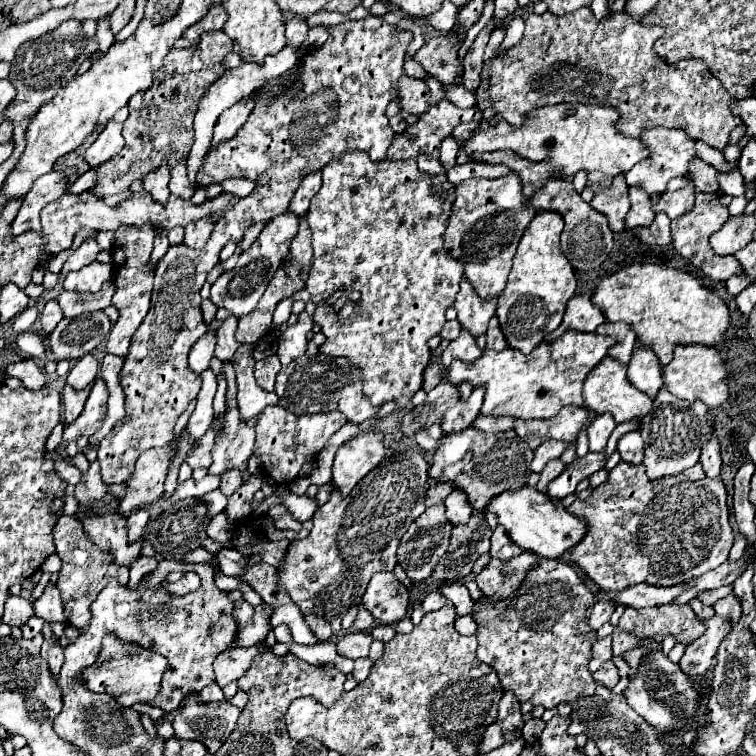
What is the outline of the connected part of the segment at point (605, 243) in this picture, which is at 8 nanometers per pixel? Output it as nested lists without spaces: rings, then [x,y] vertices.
[[[559,179],[549,181],[541,191],[537,191],[533,195],[531,203],[533,203],[535,209],[557,211],[557,213],[563,215],[565,231],[561,235],[561,251],[575,269],[579,269],[579,271],[597,269],[609,257],[609,253],[613,249],[613,231],[607,225],[607,217],[597,213],[589,203],[585,203],[581,199],[581,195],[575,191],[571,179],[567,179],[567,181],[559,181]]]

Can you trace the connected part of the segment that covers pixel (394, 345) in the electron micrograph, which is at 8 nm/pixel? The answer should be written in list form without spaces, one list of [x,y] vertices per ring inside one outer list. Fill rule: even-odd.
[[[343,153],[343,155],[335,157],[331,163],[325,165],[325,169],[323,169],[323,185],[321,185],[319,193],[311,199],[311,207],[309,207],[309,213],[307,213],[309,227],[311,227],[311,233],[313,233],[313,251],[315,251],[311,269],[303,271],[299,265],[291,265],[291,263],[285,265],[285,271],[291,273],[291,277],[303,279],[305,289],[309,291],[311,301],[315,303],[313,321],[321,325],[321,333],[325,335],[325,343],[319,347],[319,351],[325,353],[325,355],[331,355],[331,357],[345,357],[349,361],[349,365],[361,369],[361,375],[363,375],[363,393],[371,399],[373,405],[385,405],[389,401],[395,401],[397,409],[405,409],[411,403],[411,397],[423,385],[423,369],[427,367],[427,363],[431,359],[427,341],[433,335],[437,335],[441,331],[441,327],[445,325],[445,321],[447,321],[445,319],[445,311],[449,307],[453,307],[455,295],[459,291],[459,283],[463,279],[463,265],[455,257],[451,257],[447,253],[447,249],[443,247],[443,233],[447,229],[447,219],[451,215],[453,201],[455,201],[455,185],[449,183],[447,175],[429,175],[429,173],[423,173],[423,171],[419,171],[415,159],[405,159],[405,161],[385,159],[381,163],[375,163],[375,161],[371,161],[367,157],[367,153]],[[339,289],[359,291],[361,297],[359,297],[359,309],[355,309],[351,313],[351,323],[349,323],[349,317],[345,321],[335,323],[335,335],[337,337],[333,337],[333,313],[337,313],[337,311],[335,311],[333,305],[323,305],[323,301],[329,299]]]

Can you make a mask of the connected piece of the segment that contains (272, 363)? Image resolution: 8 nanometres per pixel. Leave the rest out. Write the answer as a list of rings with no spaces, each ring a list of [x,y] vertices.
[[[269,355],[255,363],[255,379],[263,391],[275,389],[275,377],[277,377],[279,369],[281,369],[281,363],[279,363],[277,355]]]

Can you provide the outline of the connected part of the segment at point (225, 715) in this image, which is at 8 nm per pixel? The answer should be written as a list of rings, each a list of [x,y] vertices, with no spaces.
[[[199,695],[187,697],[181,703],[179,715],[173,719],[175,739],[201,741],[209,753],[215,753],[237,725],[241,709],[229,701],[201,705]]]

